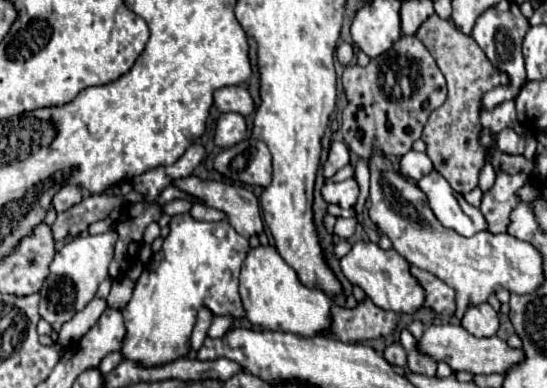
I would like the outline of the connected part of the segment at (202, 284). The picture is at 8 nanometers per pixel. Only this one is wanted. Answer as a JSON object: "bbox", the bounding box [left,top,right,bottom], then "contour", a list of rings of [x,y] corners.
{"bbox":[121,214,251,366],"contour":[[[187,214],[173,216],[169,222],[169,228],[171,228],[171,232],[163,242],[163,248],[157,254],[153,254],[151,262],[145,266],[143,274],[137,280],[133,298],[123,308],[127,336],[123,340],[121,352],[127,360],[137,360],[145,366],[173,362],[173,360],[189,354],[191,330],[197,322],[197,312],[203,306],[219,316],[231,316],[233,320],[245,318],[245,310],[241,306],[237,286],[239,286],[241,264],[243,264],[247,252],[251,250],[249,240],[239,236],[231,224],[211,224],[211,222],[187,220]]]}

